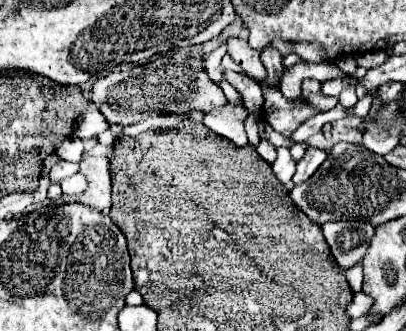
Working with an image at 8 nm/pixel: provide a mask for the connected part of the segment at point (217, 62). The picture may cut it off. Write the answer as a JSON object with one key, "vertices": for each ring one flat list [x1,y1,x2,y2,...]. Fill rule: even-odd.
{"vertices":[[215,49,211,51,209,55,205,55,205,61,203,61,203,69,207,71,207,75,213,79,213,81,221,81,223,79,223,67,221,67,221,57,223,57,223,49]]}

